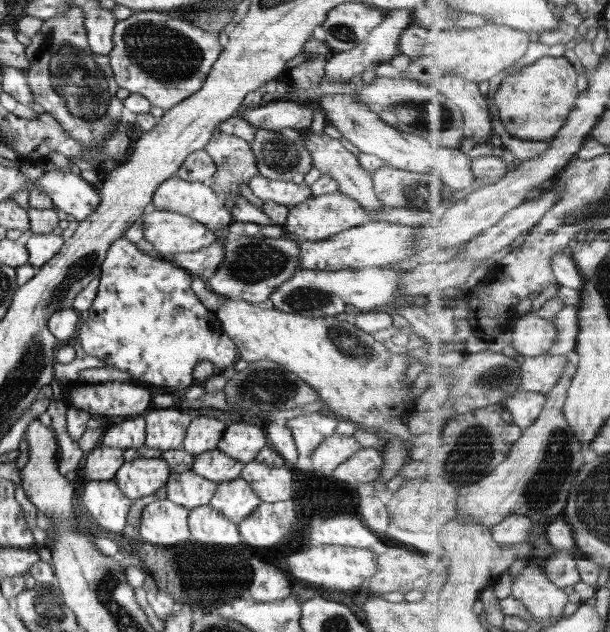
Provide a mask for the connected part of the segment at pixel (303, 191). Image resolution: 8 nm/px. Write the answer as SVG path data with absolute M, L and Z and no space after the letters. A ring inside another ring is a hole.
M260 173L255 175L248 183L252 193L265 201L287 205L292 208L312 196L311 186L305 181L299 184L285 181L274 181L262 177Z

